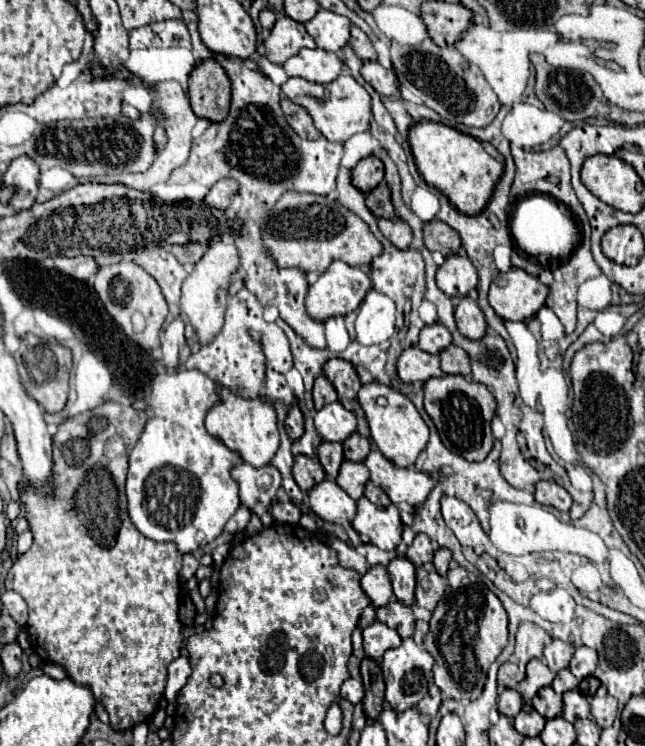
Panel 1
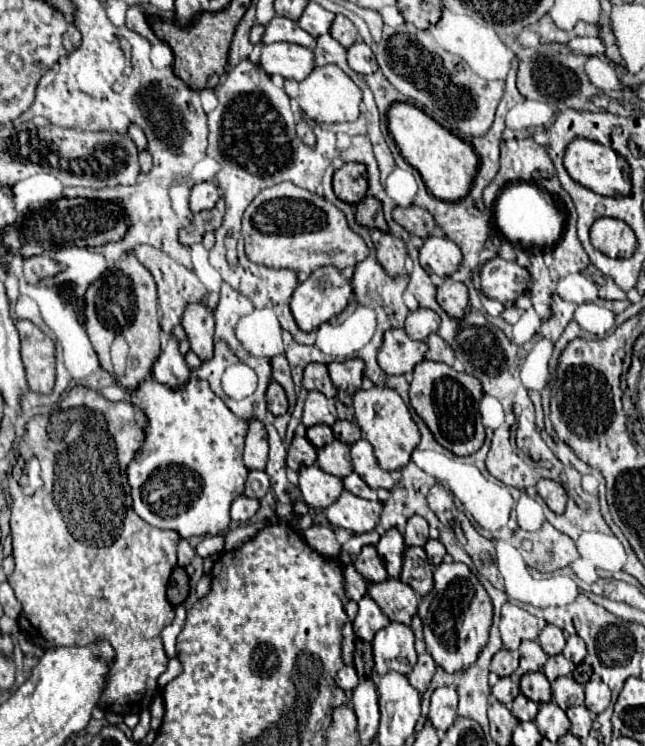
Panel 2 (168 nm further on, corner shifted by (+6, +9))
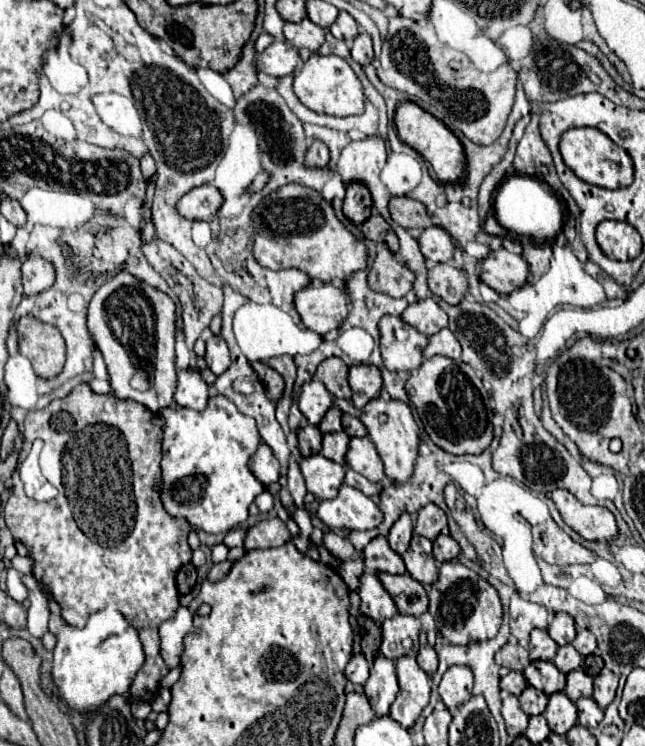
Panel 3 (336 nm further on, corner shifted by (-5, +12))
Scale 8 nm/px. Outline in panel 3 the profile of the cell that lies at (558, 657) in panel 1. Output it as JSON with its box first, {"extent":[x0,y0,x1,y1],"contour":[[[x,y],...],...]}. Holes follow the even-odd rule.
{"extent":[548,614,576,646],"contour":[[[556,614],[554,620],[550,622],[548,626],[548,634],[550,638],[558,644],[558,646],[564,646],[564,644],[570,644],[576,636],[576,626],[574,626],[574,620],[568,616],[568,614]]]}

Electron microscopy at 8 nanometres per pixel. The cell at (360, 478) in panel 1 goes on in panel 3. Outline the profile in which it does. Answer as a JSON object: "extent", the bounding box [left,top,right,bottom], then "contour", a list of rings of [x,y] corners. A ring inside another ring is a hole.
{"extent":[320,432,350,466],"contour":[[[334,432],[334,434],[324,434],[322,440],[322,450],[320,454],[346,466],[346,452],[348,452],[348,444],[350,444],[350,436],[346,432]]]}

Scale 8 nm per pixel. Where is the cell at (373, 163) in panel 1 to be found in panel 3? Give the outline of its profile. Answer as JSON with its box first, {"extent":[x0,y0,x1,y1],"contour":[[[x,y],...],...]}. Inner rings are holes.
{"extent":[344,184,372,224],"contour":[[[346,184],[346,198],[344,198],[344,214],[348,220],[362,224],[372,214],[372,196],[364,184]]]}

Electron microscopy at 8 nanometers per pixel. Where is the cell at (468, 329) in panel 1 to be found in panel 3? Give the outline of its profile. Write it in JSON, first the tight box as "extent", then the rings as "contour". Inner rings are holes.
{"extent":[428,264,468,306],"contour":[[[434,264],[428,272],[428,286],[434,296],[440,296],[444,302],[456,306],[464,300],[468,292],[466,274],[454,268],[452,264]]]}

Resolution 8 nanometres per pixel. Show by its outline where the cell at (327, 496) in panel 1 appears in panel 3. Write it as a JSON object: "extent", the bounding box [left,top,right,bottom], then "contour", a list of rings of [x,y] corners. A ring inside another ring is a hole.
{"extent":[300,454,344,500],"contour":[[[322,454],[302,458],[300,470],[306,478],[306,488],[318,500],[332,500],[344,484],[344,466],[324,458]]]}

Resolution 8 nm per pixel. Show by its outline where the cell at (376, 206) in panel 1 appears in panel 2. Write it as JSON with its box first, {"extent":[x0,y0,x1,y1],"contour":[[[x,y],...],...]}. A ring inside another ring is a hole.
{"extent":[355,197,387,231],"contour":[[[365,197],[357,207],[355,207],[355,221],[357,225],[369,227],[369,229],[379,229],[379,231],[387,231],[387,223],[383,219],[383,211],[381,211],[381,203],[377,203],[375,197]]]}

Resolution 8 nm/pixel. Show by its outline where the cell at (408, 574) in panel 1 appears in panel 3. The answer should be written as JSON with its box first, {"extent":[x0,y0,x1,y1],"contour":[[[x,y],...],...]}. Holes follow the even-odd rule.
{"extent":[388,514,412,554],"contour":[[[402,514],[394,526],[390,528],[390,534],[388,534],[388,542],[390,542],[390,548],[396,552],[396,554],[404,554],[408,550],[408,544],[412,540],[412,520],[408,514]]]}

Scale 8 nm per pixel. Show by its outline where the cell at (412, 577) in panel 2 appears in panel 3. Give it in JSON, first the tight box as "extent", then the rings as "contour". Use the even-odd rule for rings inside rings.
{"extent":[402,536,438,584],"contour":[[[414,536],[410,548],[402,556],[408,574],[420,584],[434,584],[438,580],[438,564],[432,554],[432,542],[422,536]]]}

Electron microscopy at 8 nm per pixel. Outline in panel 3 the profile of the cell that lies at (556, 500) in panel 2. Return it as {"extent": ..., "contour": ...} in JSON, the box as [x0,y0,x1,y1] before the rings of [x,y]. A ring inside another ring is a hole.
{"extent":[552,488,616,540],"contour":[[[564,488],[552,492],[552,500],[560,510],[564,522],[588,540],[610,540],[616,536],[614,514],[600,506],[586,506]]]}

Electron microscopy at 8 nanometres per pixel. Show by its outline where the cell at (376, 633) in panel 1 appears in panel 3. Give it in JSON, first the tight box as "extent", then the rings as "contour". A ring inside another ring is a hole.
{"extent":[358,574,396,624],"contour":[[[362,574],[362,586],[358,590],[360,594],[360,610],[364,616],[372,618],[376,624],[382,624],[384,620],[396,616],[396,604],[390,598],[390,594],[384,590],[376,574]]]}

